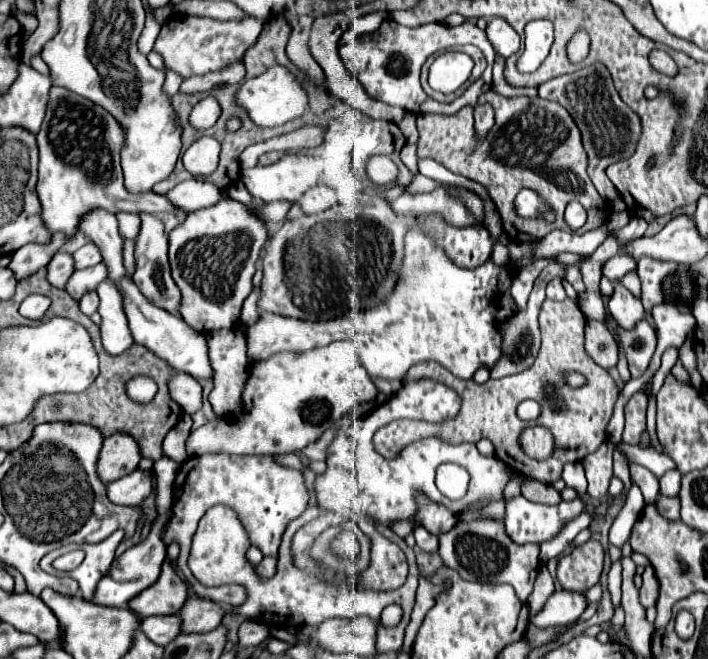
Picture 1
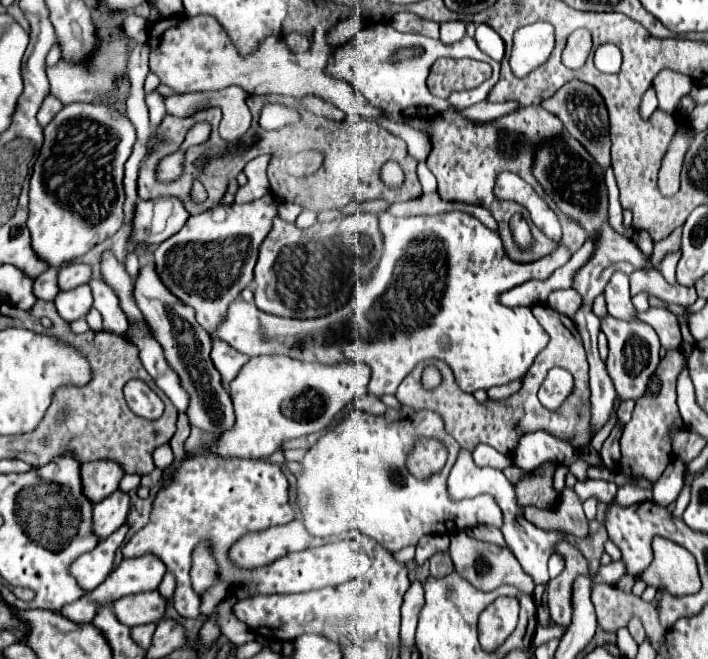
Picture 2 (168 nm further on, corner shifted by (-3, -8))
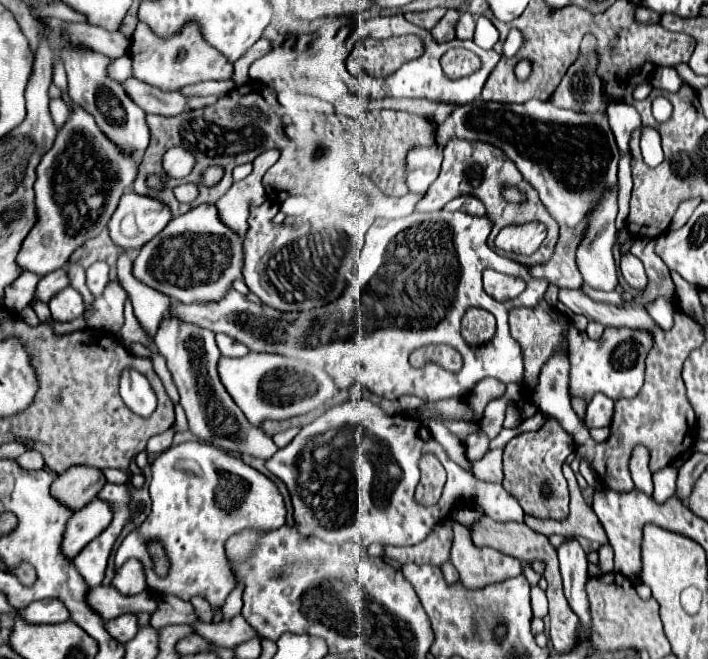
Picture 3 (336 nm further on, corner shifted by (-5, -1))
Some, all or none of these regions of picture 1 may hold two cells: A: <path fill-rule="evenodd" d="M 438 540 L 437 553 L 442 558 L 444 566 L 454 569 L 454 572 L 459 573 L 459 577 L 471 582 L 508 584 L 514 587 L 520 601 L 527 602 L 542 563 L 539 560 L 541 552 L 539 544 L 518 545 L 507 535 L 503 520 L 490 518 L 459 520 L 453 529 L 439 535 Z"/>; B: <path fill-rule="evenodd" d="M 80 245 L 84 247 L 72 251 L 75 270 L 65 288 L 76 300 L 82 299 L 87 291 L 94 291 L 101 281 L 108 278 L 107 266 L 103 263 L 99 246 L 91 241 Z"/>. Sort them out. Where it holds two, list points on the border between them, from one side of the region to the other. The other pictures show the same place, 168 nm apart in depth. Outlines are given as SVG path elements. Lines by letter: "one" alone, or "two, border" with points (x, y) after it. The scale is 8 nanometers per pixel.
A: one
B: two, border (102, 262), (88, 266), (75, 270)

